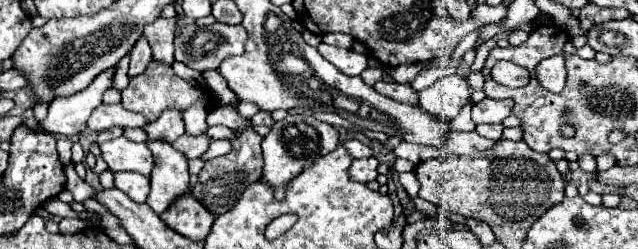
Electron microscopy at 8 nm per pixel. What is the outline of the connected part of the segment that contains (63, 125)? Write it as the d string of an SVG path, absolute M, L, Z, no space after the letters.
M114 66L112 70L104 70L104 74L98 74L88 88L74 96L56 98L48 108L46 120L40 122L42 130L68 138L84 132L92 110L102 104L104 92L112 86L116 70L118 66Z

